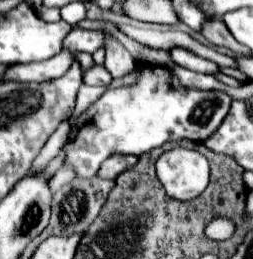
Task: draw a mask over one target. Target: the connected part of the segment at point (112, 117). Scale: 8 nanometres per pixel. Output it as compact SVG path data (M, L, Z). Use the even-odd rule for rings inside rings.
M135 64L133 72L139 72L139 78L133 86L121 86L117 90L105 92L95 104L89 106L87 112L83 112L79 118L71 118L71 134L63 146L67 152L67 162L73 164L77 176L93 176L97 174L103 160L107 160L111 154L143 154L153 148L163 146L165 142L177 142L183 138L189 140L205 140L213 134L213 130L223 122L225 114L229 112L229 106L233 98L227 92L221 90L195 90L181 84L177 76L173 76L165 66L151 66L151 64Z

